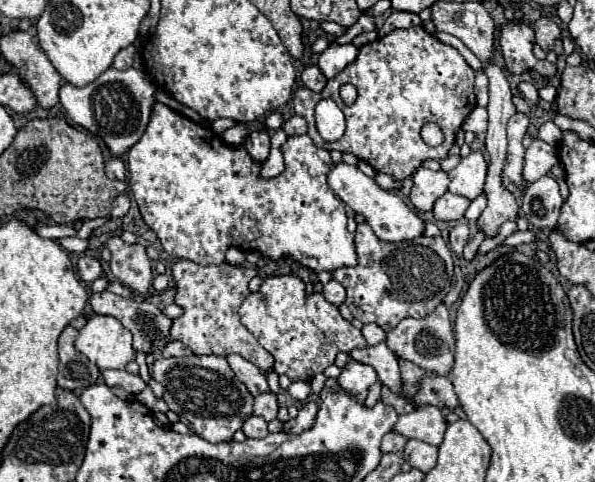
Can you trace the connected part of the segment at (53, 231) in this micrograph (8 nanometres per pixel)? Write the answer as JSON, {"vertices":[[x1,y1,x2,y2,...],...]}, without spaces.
{"vertices":[[53,224,53,226,37,226,35,230,43,238,51,238,51,240,61,240,65,236,75,236,77,234,75,228,71,228,71,226,59,226,59,224]]}

